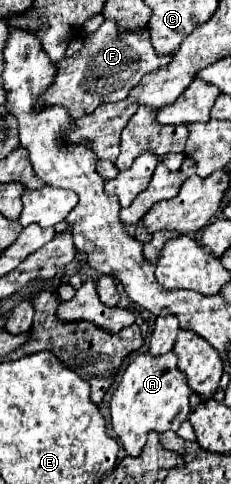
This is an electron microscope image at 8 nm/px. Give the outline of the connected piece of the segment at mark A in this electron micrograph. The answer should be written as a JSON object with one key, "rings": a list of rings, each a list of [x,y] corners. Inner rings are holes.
{"rings":[[[150,353],[134,355],[120,387],[114,391],[110,401],[112,429],[122,441],[126,453],[130,457],[138,457],[146,445],[150,431],[178,431],[178,427],[188,419],[190,413],[190,393],[192,391],[188,387],[186,375],[182,375],[176,367],[176,353],[166,353],[160,357],[152,357]]]}

